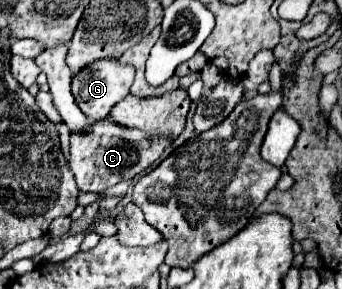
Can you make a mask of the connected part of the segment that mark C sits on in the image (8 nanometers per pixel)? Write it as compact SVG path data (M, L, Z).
M106 118L106 120L94 122L86 134L72 134L68 164L82 192L100 194L122 180L134 180L140 174L144 174L160 158L164 148L170 144L172 142L168 138L162 138L162 140L158 138L152 144L146 140L144 132L136 128L118 126Z

